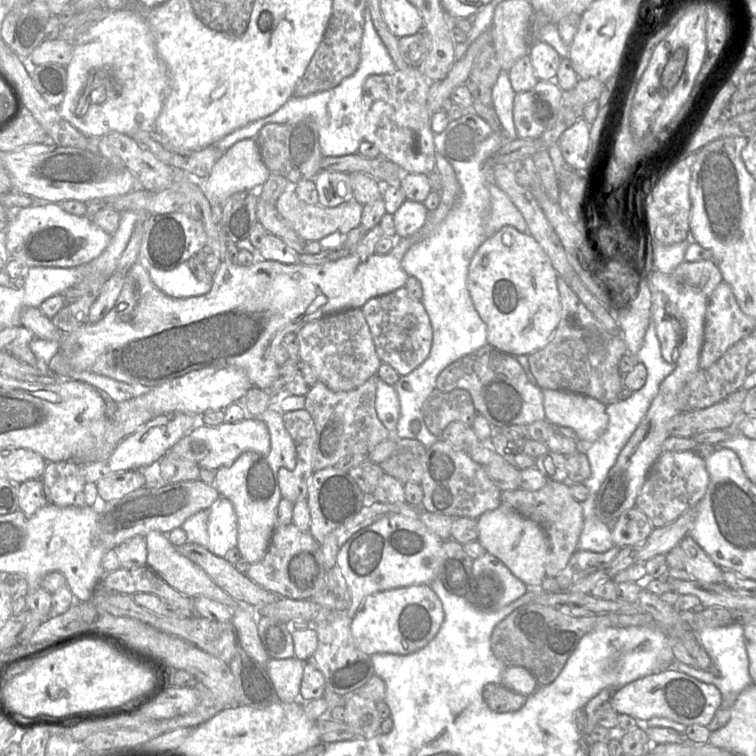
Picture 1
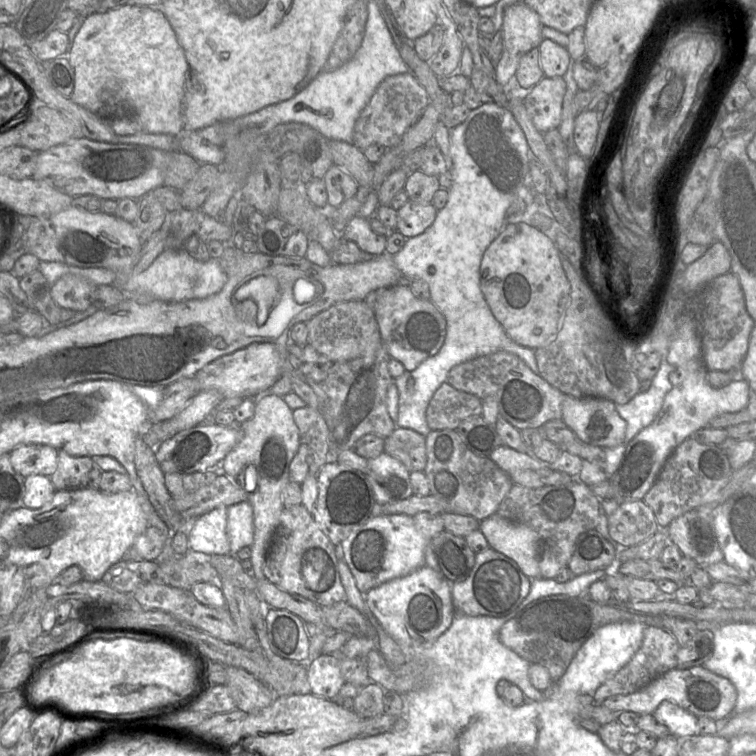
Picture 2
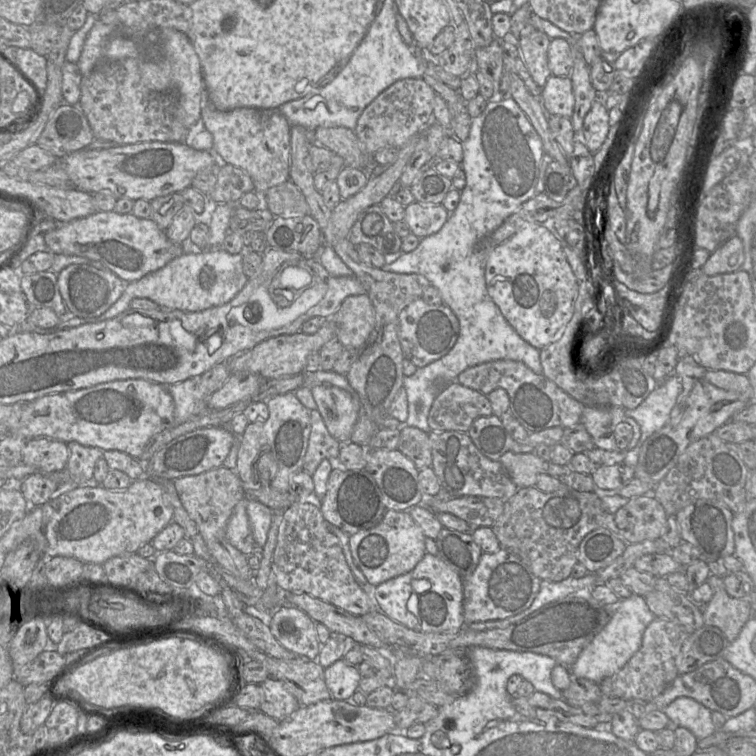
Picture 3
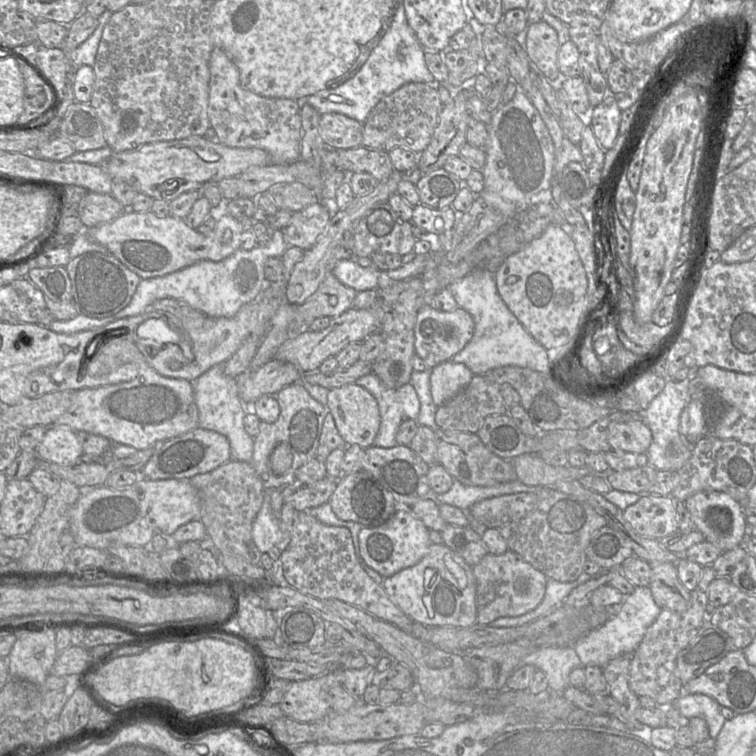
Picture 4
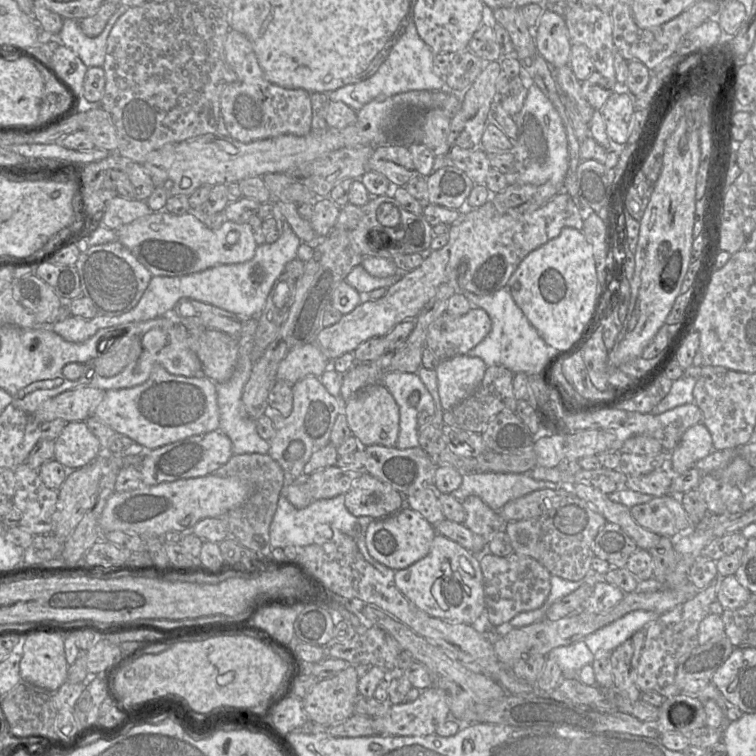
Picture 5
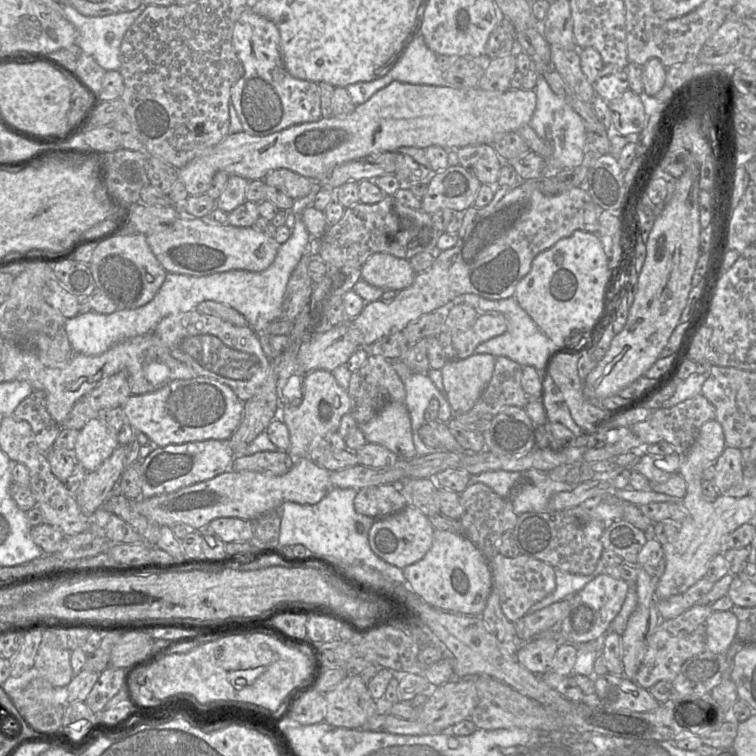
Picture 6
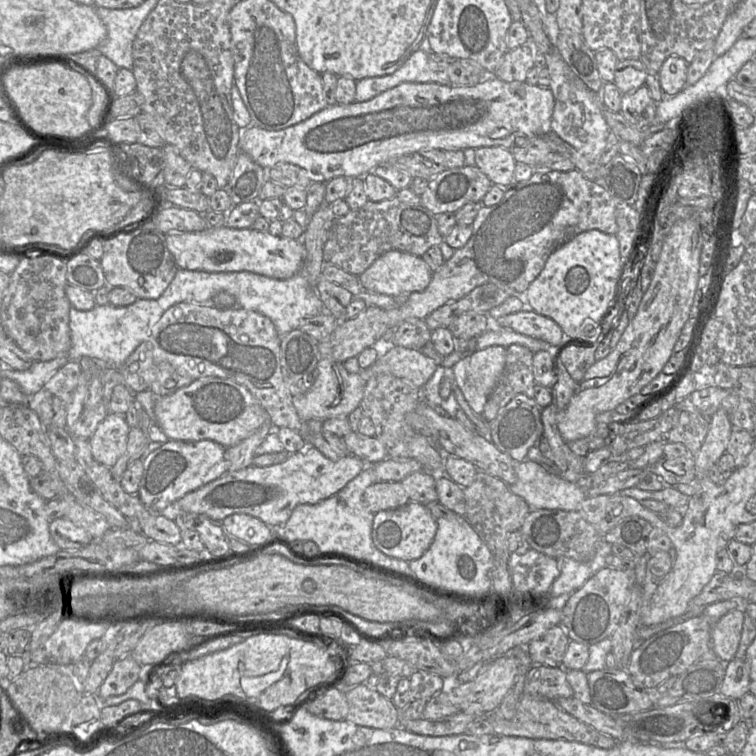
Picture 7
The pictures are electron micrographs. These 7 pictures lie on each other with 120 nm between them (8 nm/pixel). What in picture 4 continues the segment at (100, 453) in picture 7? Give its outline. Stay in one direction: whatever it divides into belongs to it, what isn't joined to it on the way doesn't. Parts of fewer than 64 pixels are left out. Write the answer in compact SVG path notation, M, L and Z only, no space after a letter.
M59 425L48 427L35 453L40 460L60 466L73 466L84 458L78 432Z

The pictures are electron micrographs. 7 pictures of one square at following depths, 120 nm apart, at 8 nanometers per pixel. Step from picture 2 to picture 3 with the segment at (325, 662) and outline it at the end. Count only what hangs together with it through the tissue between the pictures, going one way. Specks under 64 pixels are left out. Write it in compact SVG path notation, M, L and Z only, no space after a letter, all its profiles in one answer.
M337 660L324 670L325 682L331 697L336 700L349 700L358 690L361 675L357 666Z

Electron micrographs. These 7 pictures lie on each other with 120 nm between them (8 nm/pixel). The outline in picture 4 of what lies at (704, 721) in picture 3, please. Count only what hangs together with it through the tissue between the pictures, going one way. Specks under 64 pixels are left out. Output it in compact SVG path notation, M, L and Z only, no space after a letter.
M682 694L672 705L686 719L700 717L708 726L710 738L715 739L721 731L725 718L719 711L720 705L703 694Z

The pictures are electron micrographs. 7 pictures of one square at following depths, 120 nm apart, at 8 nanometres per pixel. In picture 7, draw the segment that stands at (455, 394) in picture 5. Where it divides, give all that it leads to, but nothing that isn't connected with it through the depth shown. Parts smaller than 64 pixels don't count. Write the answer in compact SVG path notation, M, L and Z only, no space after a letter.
M490 346L468 354L452 367L457 386L479 416L482 416L487 399L498 383L505 363L506 348Z

